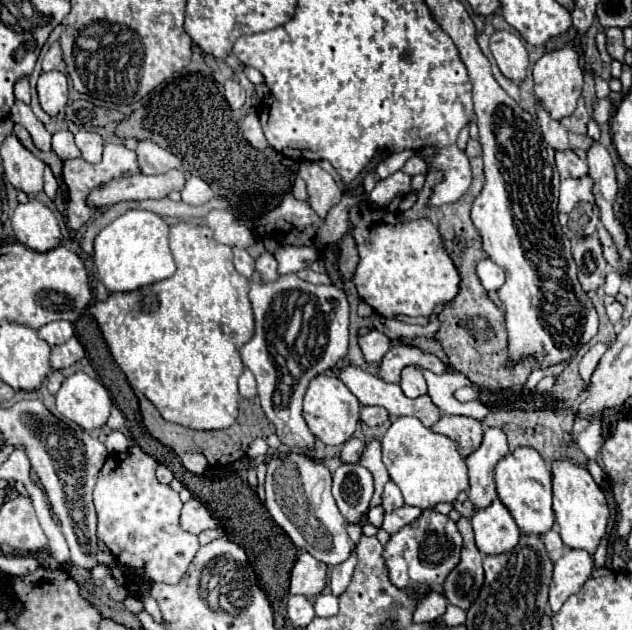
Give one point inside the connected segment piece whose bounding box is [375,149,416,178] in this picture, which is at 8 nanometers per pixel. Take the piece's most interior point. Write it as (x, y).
(391, 163)

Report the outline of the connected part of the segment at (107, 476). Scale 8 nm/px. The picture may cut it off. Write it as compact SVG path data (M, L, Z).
M129 446L121 454L107 456L93 490L97 538L119 562L111 568L111 574L118 583L125 582L127 578L127 588L137 598L149 594L143 590L143 584L147 582L177 584L199 550L199 538L179 526L183 502L177 492L183 490L183 484L177 478L171 486L161 484L155 476L157 466L159 462L145 454L139 446Z

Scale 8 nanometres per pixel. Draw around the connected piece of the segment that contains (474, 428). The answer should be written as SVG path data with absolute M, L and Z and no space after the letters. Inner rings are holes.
M441 416L431 426L431 430L455 440L459 454L463 458L469 456L471 452L475 452L483 440L481 422L475 418L467 418L467 416Z

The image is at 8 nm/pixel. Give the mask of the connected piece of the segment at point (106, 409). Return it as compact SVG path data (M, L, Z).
M84 357L73 366L62 370L65 379L57 392L57 410L66 419L77 422L85 430L105 426L111 412L111 396L99 384L99 379L90 361Z

